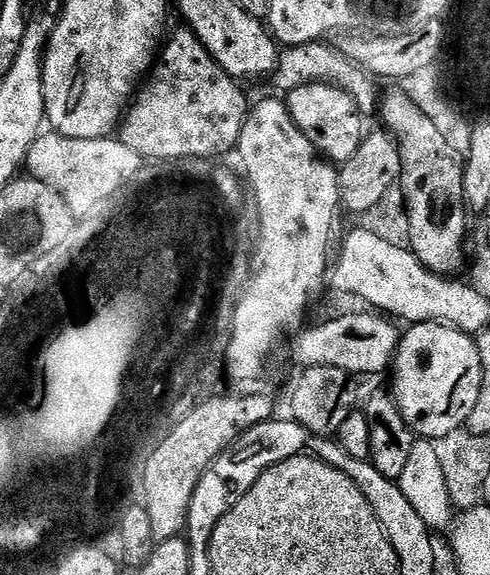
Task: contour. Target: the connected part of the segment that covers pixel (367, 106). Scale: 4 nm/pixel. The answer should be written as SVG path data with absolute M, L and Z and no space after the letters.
M320 41L318 43L306 43L305 45L297 45L296 47L287 47L279 56L279 65L273 72L273 80L275 79L275 87L282 91L279 93L288 93L301 86L309 86L311 83L325 83L329 87L336 87L345 92L349 97L353 97L353 101L357 105L359 114L364 117L370 117L371 114L378 112L381 107L381 99L379 103L379 87L376 76L372 75L367 69L359 67L346 55L343 55L338 46L330 47L330 42Z

